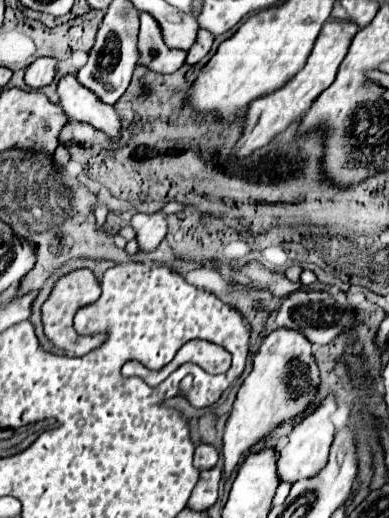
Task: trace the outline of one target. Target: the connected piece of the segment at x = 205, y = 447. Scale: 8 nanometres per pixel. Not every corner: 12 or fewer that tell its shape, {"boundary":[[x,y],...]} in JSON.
{"boundary":[[202,442],[194,452],[194,466],[210,470],[218,462],[214,446]]}

